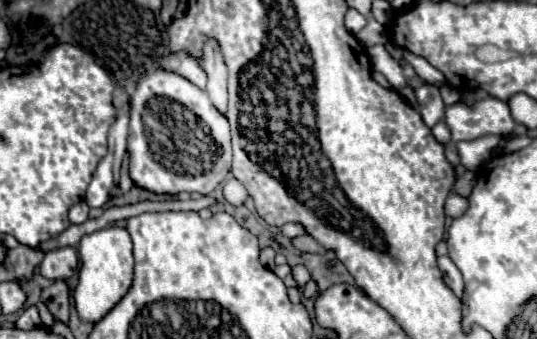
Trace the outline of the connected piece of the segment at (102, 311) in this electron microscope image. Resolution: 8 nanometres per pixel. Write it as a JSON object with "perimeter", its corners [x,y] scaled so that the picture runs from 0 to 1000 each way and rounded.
{"perimeter":[[[196,670],[188,681],[166,687],[147,711],[147,835],[140,847],[140,917],[155,953],[188,947],[240,858],[248,829],[248,746],[244,699],[236,676]]]}

